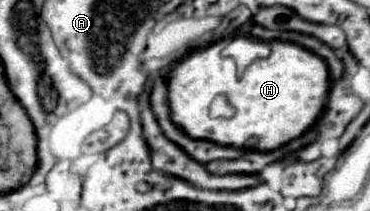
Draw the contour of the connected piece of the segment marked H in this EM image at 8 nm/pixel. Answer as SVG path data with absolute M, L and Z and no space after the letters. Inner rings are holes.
M217 41L203 49L195 49L189 55L185 55L171 71L171 77L167 83L169 85L169 93L167 93L169 111L171 111L173 123L181 127L185 135L191 135L191 139L205 139L205 141L213 141L213 143L235 147L235 149L273 151L273 149L283 147L291 139L297 139L315 123L315 119L323 111L323 103L329 91L329 69L327 69L327 63L319 59L319 55L299 47L297 43L271 41L269 57L253 61L245 69L245 75L237 77L237 83L233 83L231 87L229 75L225 79L221 77L223 73L229 73L229 69L219 69L219 55L221 55L223 45L225 41ZM217 95L225 95L229 105L235 109L235 115L231 119L213 119L209 115L209 105Z

